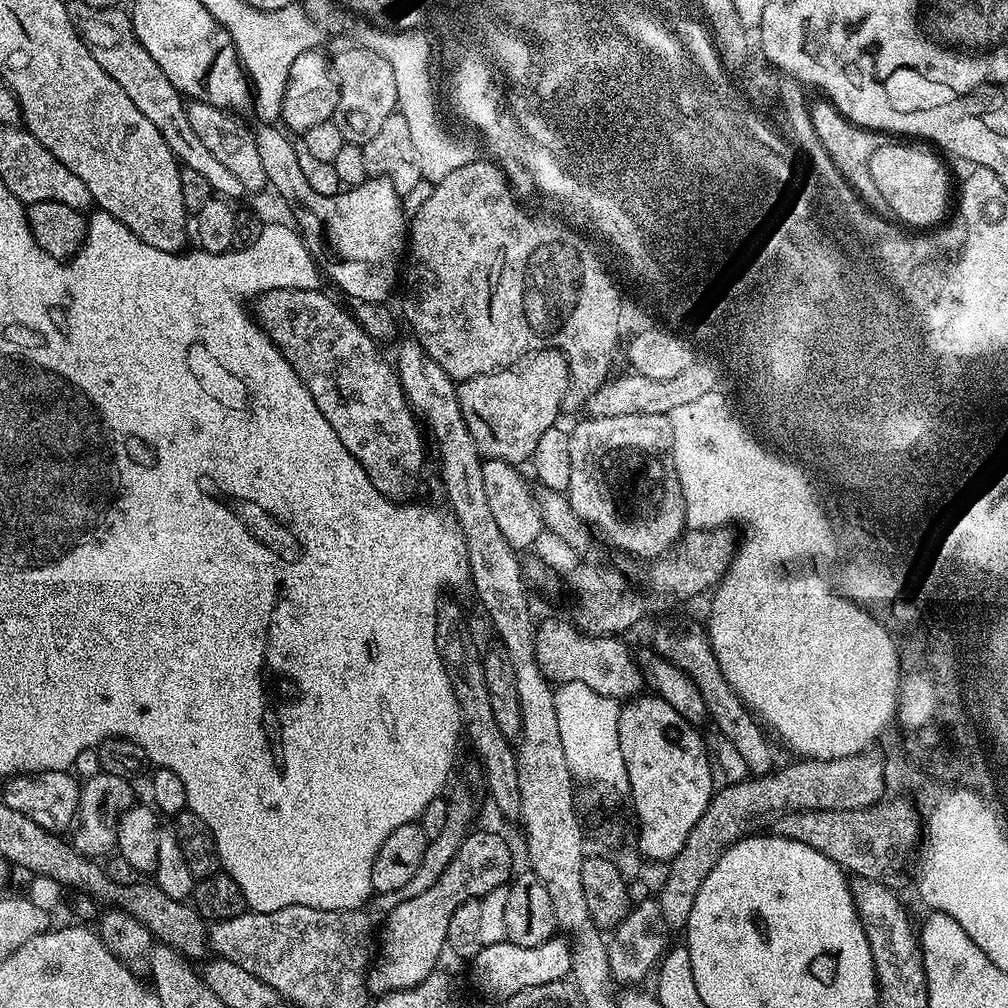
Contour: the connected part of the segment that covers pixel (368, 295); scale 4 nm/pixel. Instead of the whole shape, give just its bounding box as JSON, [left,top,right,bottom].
[258,126,406,303]

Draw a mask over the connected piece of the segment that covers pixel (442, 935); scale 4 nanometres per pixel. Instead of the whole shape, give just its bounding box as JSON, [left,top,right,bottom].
[367,831,513,998]

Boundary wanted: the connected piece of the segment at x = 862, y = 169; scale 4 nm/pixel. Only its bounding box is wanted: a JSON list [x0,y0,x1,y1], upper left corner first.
[810,98,888,214]

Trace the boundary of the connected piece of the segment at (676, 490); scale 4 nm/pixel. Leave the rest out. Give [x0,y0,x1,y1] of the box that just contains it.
[566,414,686,558]

